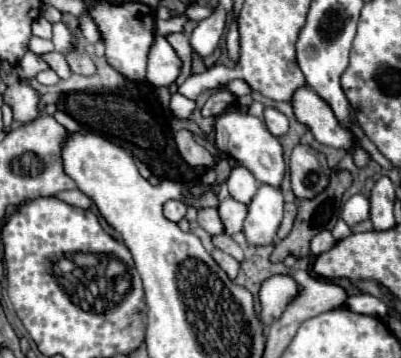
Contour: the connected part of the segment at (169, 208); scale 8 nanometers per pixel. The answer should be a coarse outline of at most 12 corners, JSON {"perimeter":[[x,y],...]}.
{"perimeter":[[180,199],[164,203],[164,215],[178,221],[186,215],[186,203]]}

